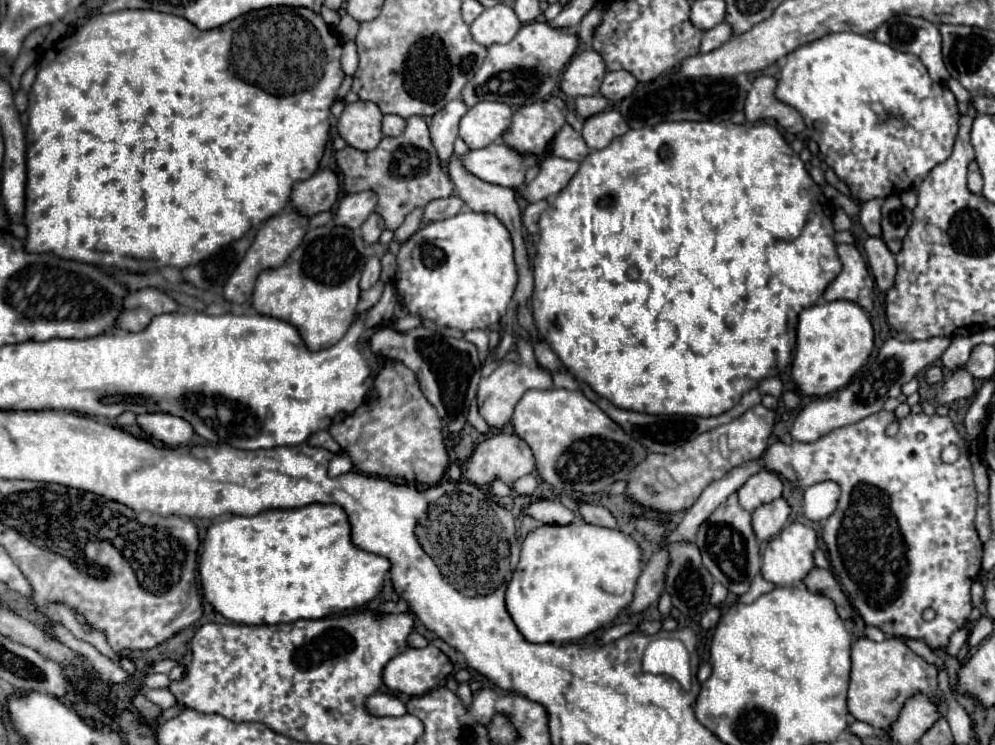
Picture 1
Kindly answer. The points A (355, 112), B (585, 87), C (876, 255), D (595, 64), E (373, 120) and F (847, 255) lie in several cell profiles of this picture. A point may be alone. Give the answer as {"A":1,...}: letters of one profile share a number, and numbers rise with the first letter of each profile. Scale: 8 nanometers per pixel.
{"A":1,"B":2,"C":3,"D":2,"E":1,"F":4}

